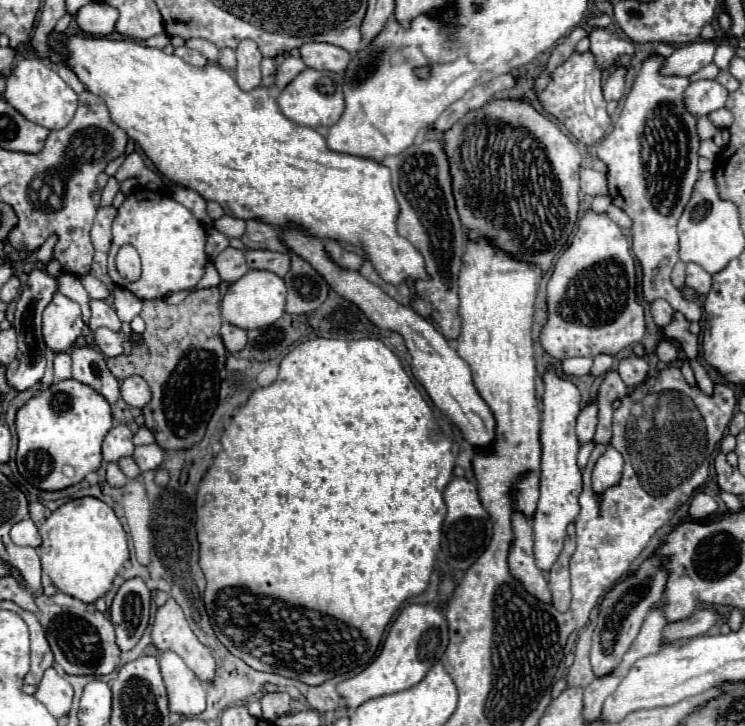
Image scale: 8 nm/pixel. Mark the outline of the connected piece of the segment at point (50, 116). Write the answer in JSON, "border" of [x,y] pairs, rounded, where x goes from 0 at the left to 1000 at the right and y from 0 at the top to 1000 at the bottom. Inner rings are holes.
{"border":[[[52,79],[28,81],[20,90],[9,106],[4,136],[17,145],[34,164],[63,178],[85,178],[98,164],[103,150],[103,128],[77,103],[74,95],[63,92]]]}

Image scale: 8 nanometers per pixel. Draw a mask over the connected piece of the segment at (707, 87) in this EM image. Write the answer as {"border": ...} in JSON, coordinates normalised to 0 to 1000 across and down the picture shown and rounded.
{"border":[[[933,112],[917,128],[917,142],[925,156],[933,161],[952,158],[960,150],[973,147],[976,123],[962,112]]]}

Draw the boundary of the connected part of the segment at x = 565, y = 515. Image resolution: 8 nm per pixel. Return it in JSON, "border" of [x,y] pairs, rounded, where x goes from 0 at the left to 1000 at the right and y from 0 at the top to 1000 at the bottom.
{"border":[[[734,511],[732,519],[732,541],[729,541],[729,574],[726,574],[726,682],[721,690],[721,704],[715,709],[715,731],[718,731],[718,775],[723,784],[737,787],[748,773],[761,723],[777,709],[777,679],[780,679],[780,649],[774,643],[772,627],[777,621],[772,602],[772,580],[777,572],[777,536],[758,519]]]}

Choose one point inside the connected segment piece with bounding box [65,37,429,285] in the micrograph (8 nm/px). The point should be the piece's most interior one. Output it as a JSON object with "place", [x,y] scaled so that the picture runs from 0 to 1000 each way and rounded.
{"place":[268,178]}

